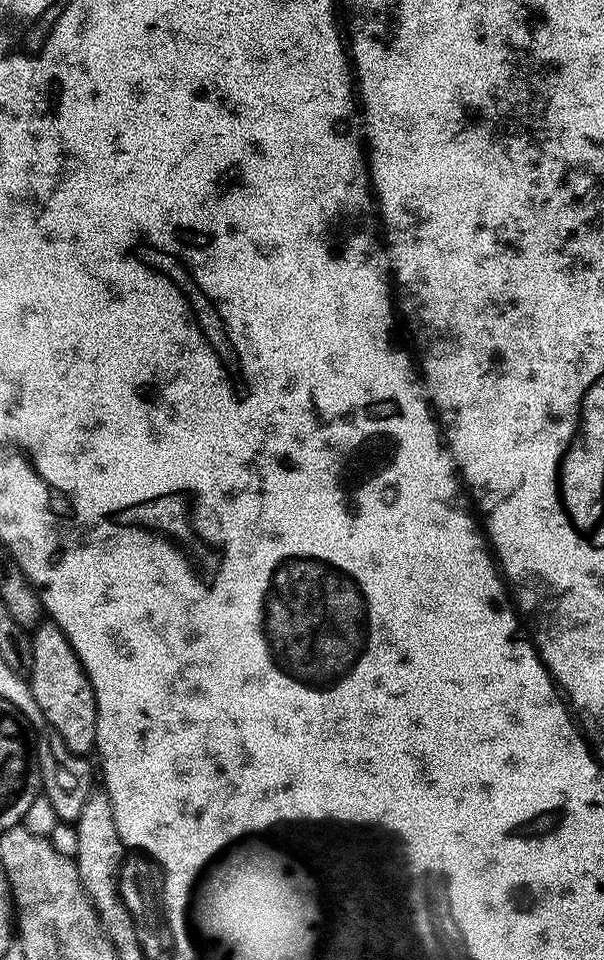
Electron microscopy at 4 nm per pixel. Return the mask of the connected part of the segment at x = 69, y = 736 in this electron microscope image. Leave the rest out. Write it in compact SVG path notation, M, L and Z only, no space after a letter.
M41 622L31 629L30 635L32 638L32 668L28 671L26 683L28 689L34 694L34 702L38 702L38 710L42 710L45 725L51 731L56 732L58 738L62 738L64 745L74 754L87 757L88 751L91 753L95 749L96 731L98 730L98 710L90 678L84 673L84 667L78 654L74 654L66 634L62 634L58 625Z

